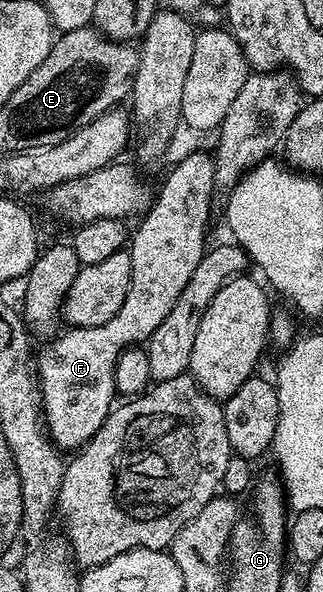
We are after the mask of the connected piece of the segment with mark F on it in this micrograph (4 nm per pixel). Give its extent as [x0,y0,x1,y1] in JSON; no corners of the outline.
[34,151,217,449]

